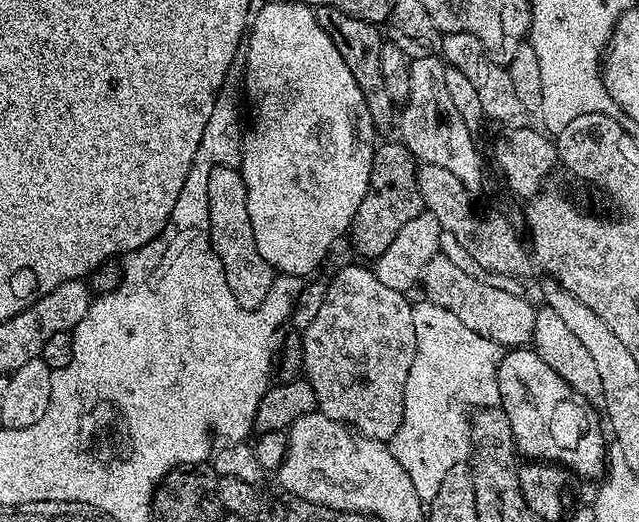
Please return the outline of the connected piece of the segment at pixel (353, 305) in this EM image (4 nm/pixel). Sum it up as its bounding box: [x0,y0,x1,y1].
[302,264,419,442]

